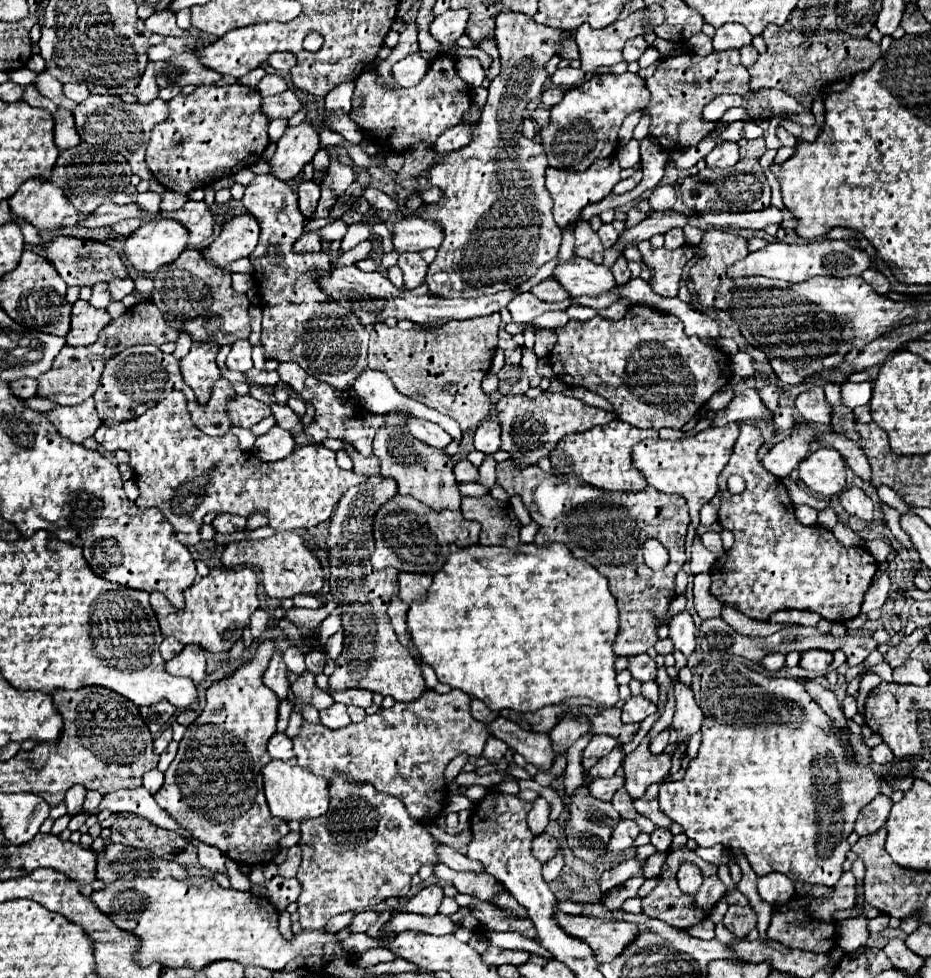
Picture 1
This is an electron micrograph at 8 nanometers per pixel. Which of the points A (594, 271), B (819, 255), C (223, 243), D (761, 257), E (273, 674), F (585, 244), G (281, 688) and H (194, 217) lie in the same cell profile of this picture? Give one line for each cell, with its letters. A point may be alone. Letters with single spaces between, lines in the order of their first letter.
A
B D
C
E G
F
H

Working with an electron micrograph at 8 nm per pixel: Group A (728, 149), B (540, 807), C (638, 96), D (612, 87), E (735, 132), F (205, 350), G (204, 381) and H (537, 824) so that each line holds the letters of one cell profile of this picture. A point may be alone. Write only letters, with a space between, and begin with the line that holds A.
A
B H
C D
E
F G

